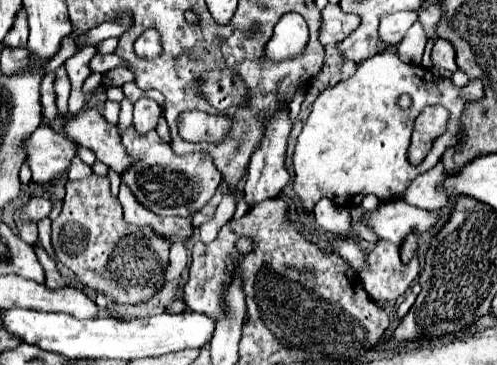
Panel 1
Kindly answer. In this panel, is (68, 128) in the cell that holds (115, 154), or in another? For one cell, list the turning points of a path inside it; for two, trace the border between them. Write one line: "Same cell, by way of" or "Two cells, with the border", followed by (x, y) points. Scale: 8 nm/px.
Same cell, by way of (113, 154), (94, 137)

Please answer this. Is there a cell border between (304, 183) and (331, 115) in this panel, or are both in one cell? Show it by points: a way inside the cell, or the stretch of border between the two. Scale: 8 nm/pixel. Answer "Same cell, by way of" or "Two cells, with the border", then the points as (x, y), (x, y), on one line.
Same cell, by way of (313, 149)

